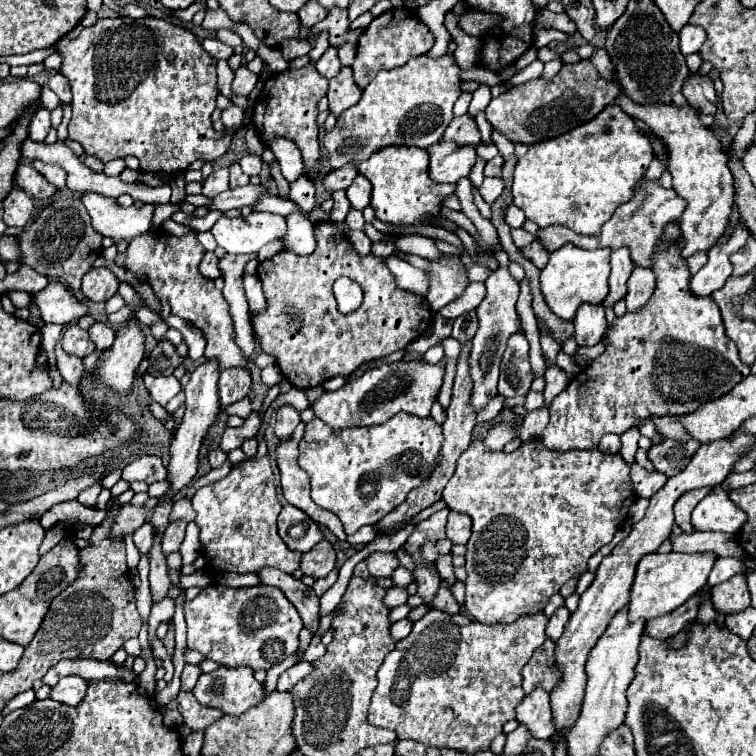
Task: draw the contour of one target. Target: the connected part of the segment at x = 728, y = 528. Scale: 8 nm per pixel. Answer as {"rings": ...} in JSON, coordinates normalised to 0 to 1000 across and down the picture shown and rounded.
{"rings":[[[952,642],[942,647],[942,652],[923,665],[915,679],[918,702],[955,702],[955,705],[976,705],[981,692],[987,689],[987,679],[963,660],[963,649]]]}

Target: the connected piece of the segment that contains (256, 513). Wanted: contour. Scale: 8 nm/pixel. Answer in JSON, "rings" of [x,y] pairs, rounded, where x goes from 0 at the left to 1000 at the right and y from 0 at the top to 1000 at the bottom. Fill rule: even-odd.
{"rings":[[[354,599],[347,607],[325,607],[310,615],[296,634],[265,644],[254,657],[254,668],[262,679],[259,694],[265,697],[267,734],[283,755],[336,758],[347,750],[365,750],[386,758],[397,750],[399,734],[384,729],[365,705],[365,684],[373,668],[368,663]]]}

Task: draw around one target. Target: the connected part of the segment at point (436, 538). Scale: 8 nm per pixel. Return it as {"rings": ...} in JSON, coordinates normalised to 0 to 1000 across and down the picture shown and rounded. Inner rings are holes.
{"rings":[[[585,673],[585,676],[574,679],[571,684],[566,684],[563,689],[556,689],[534,718],[534,729],[548,739],[548,750],[550,750],[548,753],[548,766],[553,769],[553,784],[561,787],[563,798],[571,795],[571,790],[577,787],[579,774],[582,774],[582,763],[579,763],[574,747],[577,747],[579,737],[587,734],[587,731],[595,731],[593,724],[598,724],[598,716],[590,710],[590,684],[593,684],[593,679],[595,679],[593,673]]]}

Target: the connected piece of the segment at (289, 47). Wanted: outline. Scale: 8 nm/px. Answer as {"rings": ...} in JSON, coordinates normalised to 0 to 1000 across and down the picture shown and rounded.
{"rings":[[[384,52],[384,54],[376,54],[376,62],[373,62],[373,73],[376,73],[376,78],[381,78],[381,81],[388,79],[389,75],[397,75],[397,73],[407,73],[410,70],[410,57],[407,54],[389,54],[389,52]]]}

